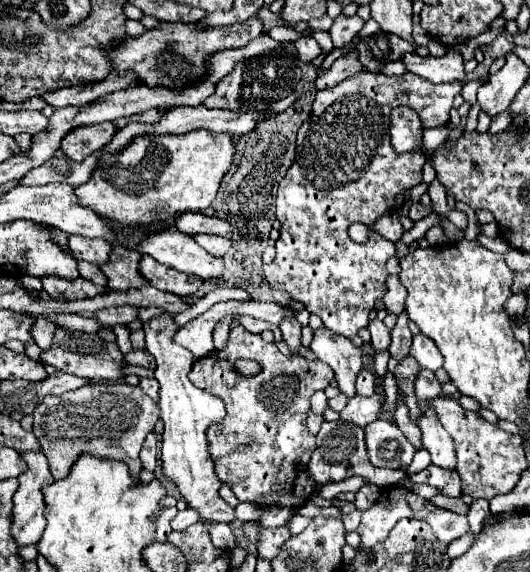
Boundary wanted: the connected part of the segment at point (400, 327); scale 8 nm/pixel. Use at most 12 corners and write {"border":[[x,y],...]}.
{"border":[[404,310],[391,332],[389,352],[398,362],[408,354],[412,333]]}

